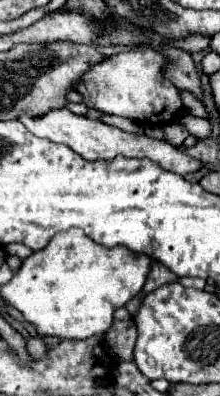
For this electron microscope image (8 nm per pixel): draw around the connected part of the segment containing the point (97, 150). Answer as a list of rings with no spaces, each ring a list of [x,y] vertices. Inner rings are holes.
[[[54,108],[48,110],[46,114],[32,118],[30,114],[20,114],[18,118],[34,136],[38,138],[46,138],[50,142],[58,142],[58,144],[66,144],[70,146],[76,154],[80,154],[86,160],[110,160],[118,154],[126,156],[126,158],[150,158],[156,164],[160,164],[164,170],[176,172],[180,176],[188,174],[188,172],[196,172],[202,162],[196,158],[190,158],[188,154],[180,152],[178,148],[174,148],[172,144],[168,144],[166,140],[156,140],[150,138],[146,134],[128,134],[116,126],[110,126],[98,118],[88,118],[88,116],[78,116],[74,112],[70,112],[68,108]]]

